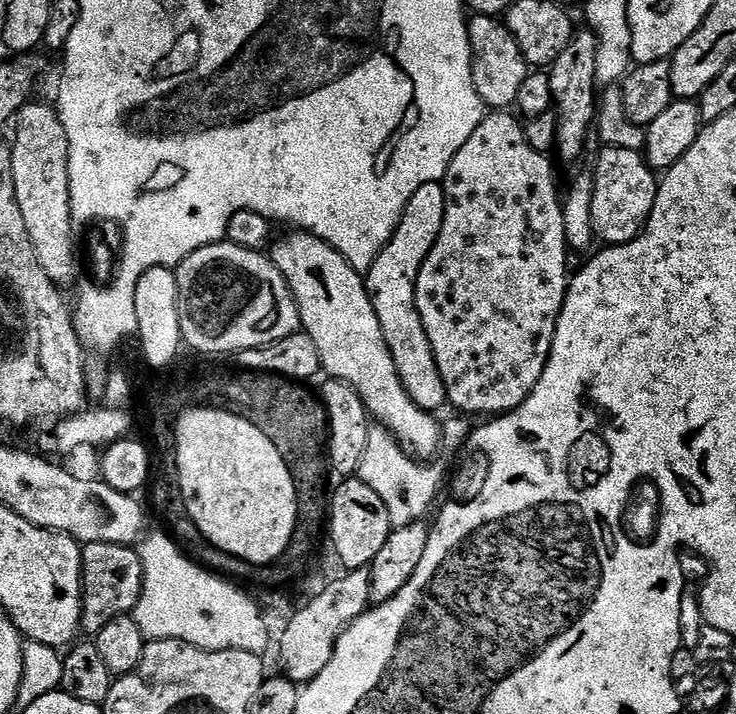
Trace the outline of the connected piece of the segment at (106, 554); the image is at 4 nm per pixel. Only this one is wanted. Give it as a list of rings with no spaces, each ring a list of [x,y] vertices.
[[[97,544],[83,545],[82,587],[84,590],[84,609],[80,614],[81,629],[88,634],[95,634],[119,616],[132,614],[143,592],[143,564],[135,547],[127,544]]]

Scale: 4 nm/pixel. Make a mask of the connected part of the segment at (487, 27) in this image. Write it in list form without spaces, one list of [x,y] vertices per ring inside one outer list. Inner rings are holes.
[[[476,14],[469,19],[468,37],[472,47],[472,77],[482,102],[492,110],[511,109],[530,71],[522,50],[518,50],[518,42],[514,42],[514,34],[510,34],[503,19]]]

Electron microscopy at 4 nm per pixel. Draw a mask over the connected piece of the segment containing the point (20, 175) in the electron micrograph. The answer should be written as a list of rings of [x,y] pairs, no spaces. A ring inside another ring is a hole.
[[[29,102],[20,109],[15,121],[16,137],[10,140],[12,145],[12,161],[14,162],[14,186],[18,198],[18,210],[22,210],[22,218],[26,218],[26,230],[30,234],[30,242],[34,242],[34,250],[38,254],[38,262],[42,262],[42,270],[58,286],[65,286],[72,280],[76,272],[76,252],[72,249],[72,228],[74,221],[70,210],[70,170],[68,169],[68,135],[60,121],[60,113],[48,104]]]

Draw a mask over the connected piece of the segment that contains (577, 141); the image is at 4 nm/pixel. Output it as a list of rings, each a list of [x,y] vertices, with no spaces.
[[[584,26],[584,29],[573,31],[570,43],[566,50],[558,54],[558,58],[547,69],[550,78],[550,90],[552,91],[552,108],[556,113],[556,146],[555,155],[560,155],[564,160],[576,160],[584,152],[584,143],[588,140],[594,128],[594,121],[597,119],[598,103],[598,81],[596,79],[596,67],[598,66],[598,36],[595,36],[591,27]]]

